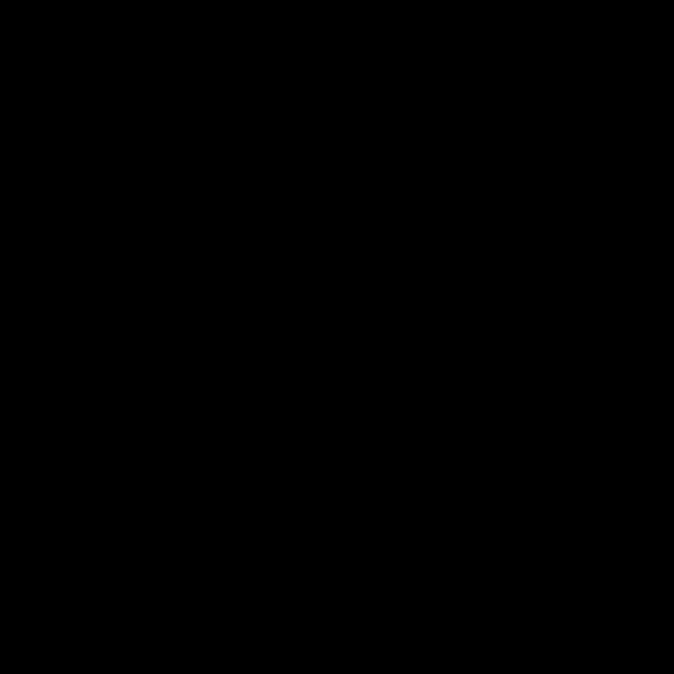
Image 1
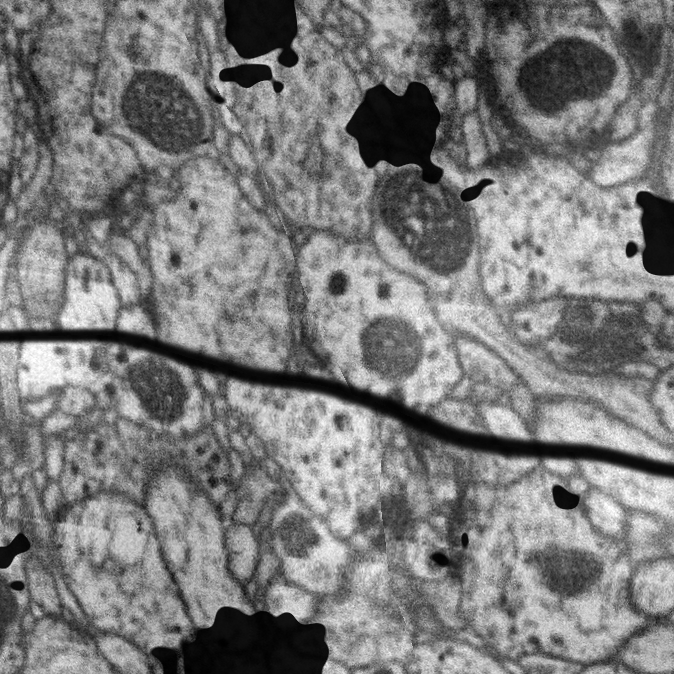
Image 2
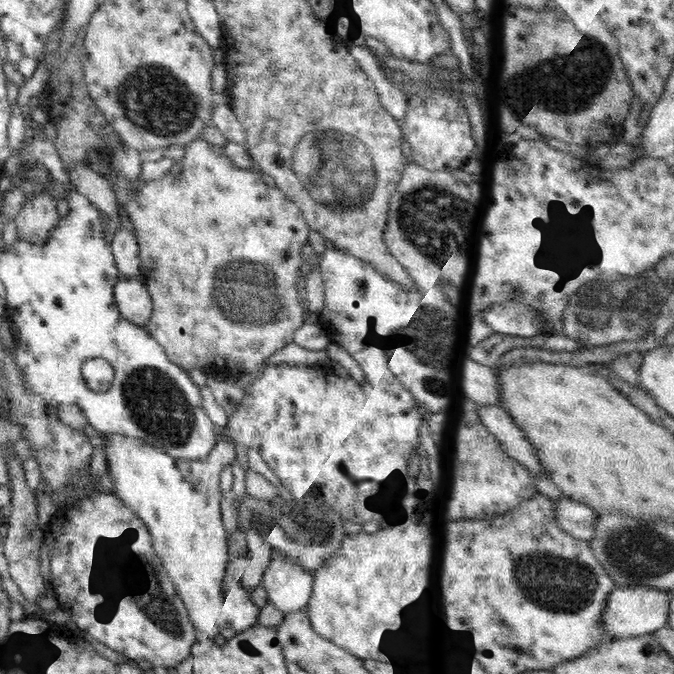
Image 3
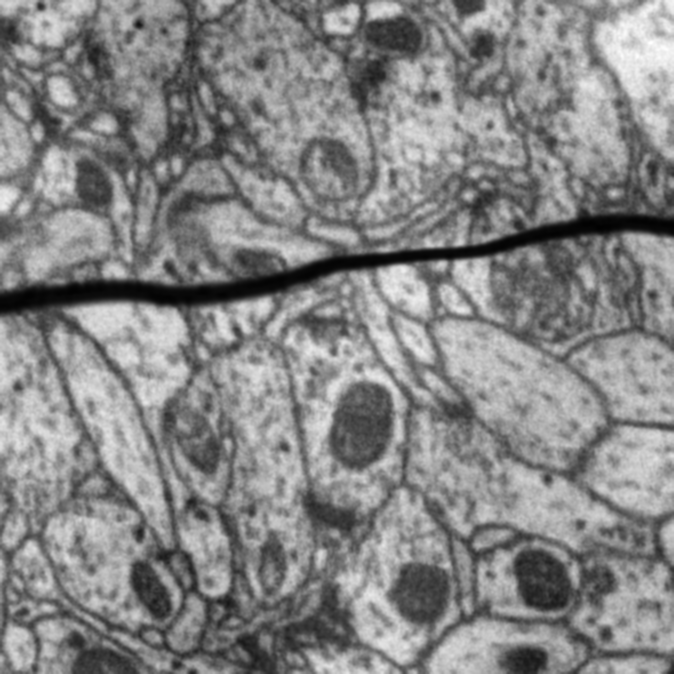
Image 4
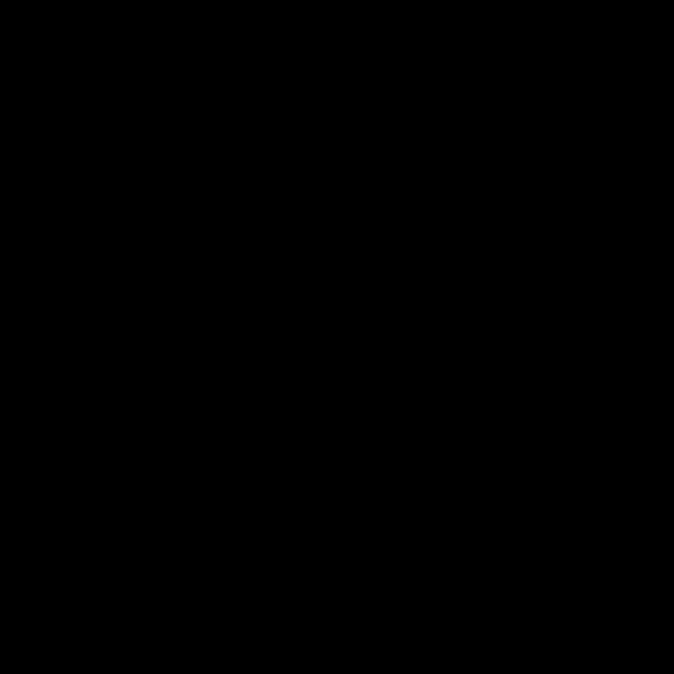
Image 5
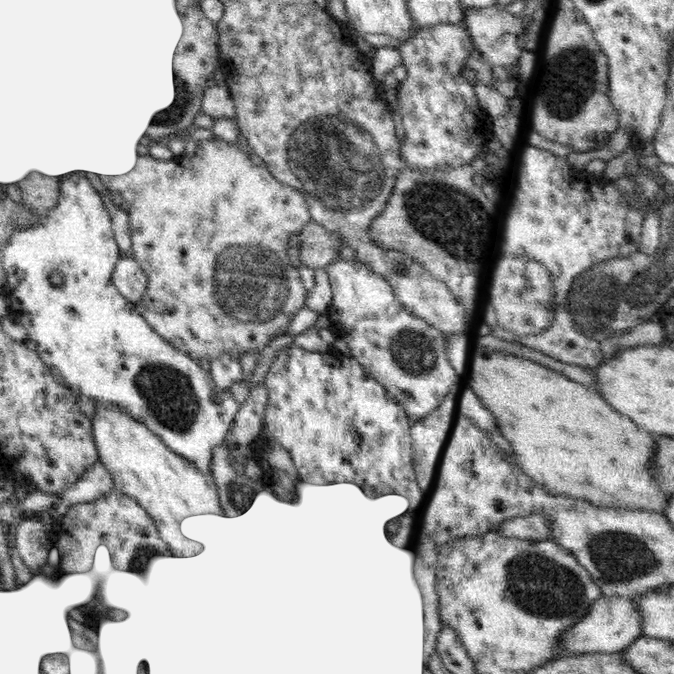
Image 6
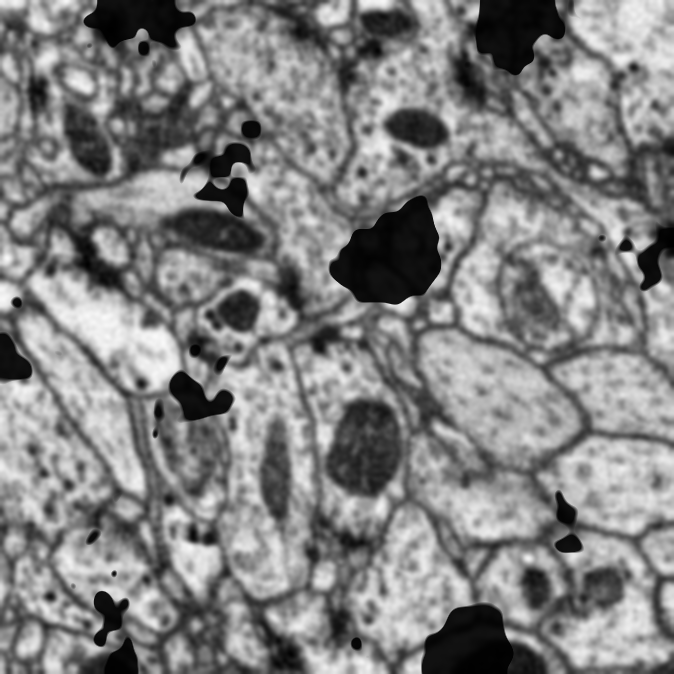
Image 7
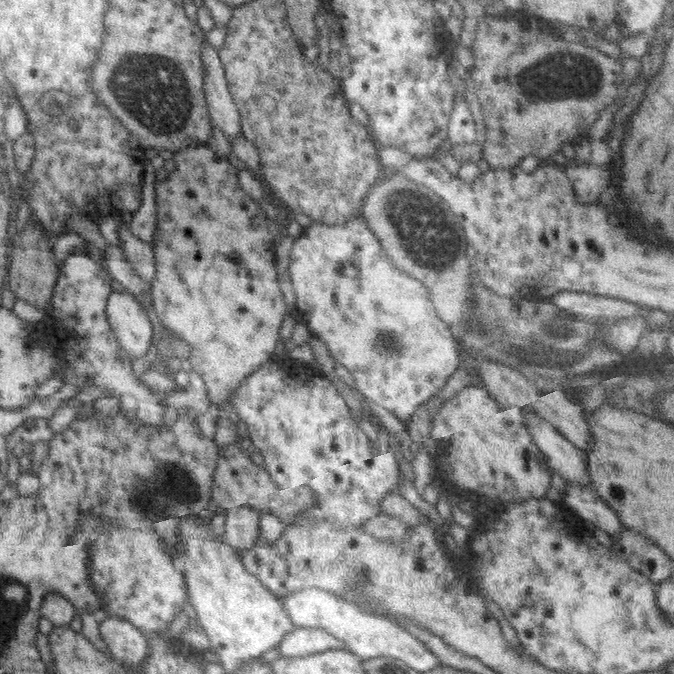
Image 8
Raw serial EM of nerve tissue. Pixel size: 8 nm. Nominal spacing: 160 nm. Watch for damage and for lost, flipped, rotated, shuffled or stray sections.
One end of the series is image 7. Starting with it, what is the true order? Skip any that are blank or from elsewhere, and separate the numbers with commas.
7, 4, 6, 3, 2, 8

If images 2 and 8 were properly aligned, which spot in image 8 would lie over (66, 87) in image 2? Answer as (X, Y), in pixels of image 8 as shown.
(53, 69)

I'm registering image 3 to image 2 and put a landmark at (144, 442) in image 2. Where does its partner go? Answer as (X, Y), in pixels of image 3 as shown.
(141, 456)

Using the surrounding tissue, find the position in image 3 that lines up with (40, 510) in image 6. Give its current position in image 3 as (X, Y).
(33, 519)

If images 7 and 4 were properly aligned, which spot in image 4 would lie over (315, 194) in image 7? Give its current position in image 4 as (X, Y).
(317, 212)

